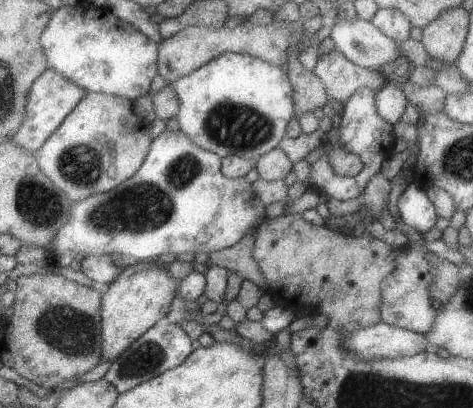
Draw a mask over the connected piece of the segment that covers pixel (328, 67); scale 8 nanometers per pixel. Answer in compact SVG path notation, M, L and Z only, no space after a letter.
M334 48L319 56L312 73L323 83L329 100L336 106L344 103L359 87L377 92L387 81L381 71L357 66Z

